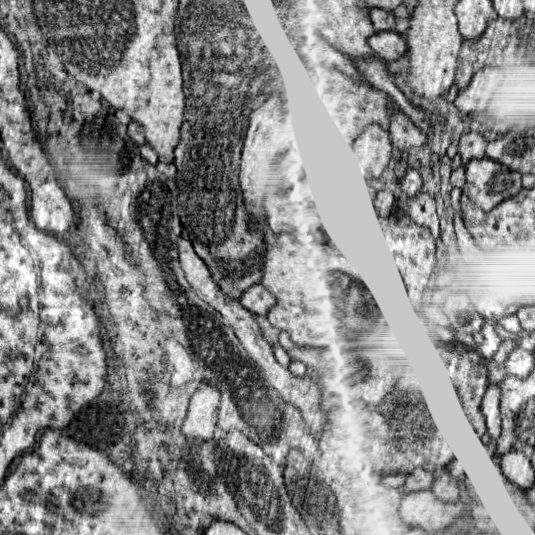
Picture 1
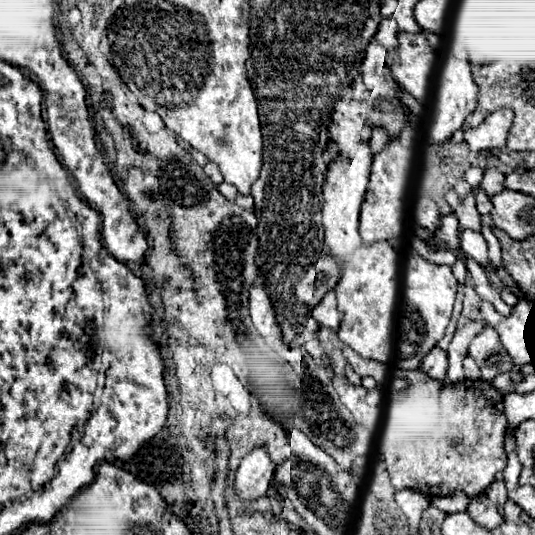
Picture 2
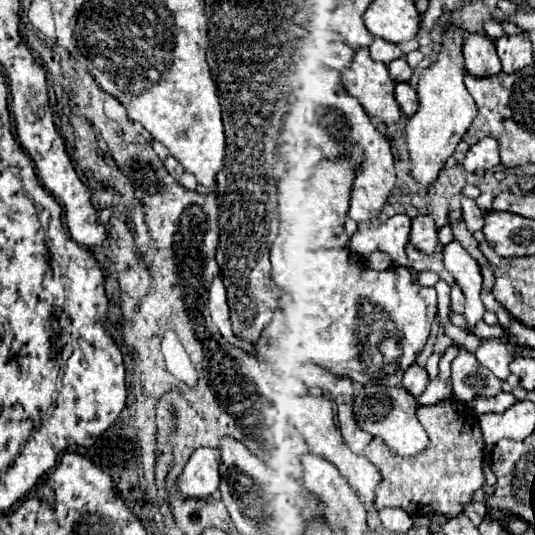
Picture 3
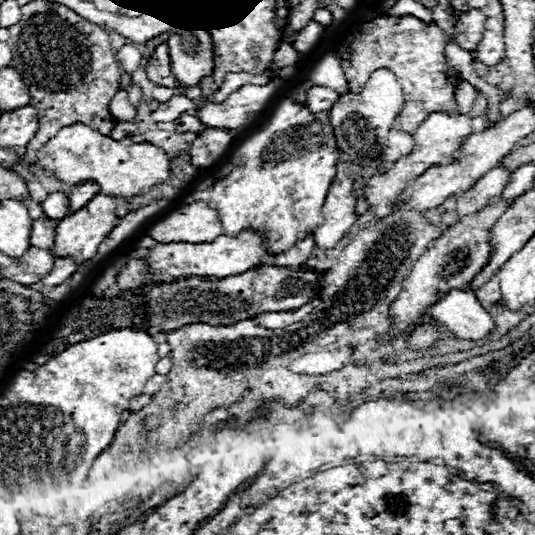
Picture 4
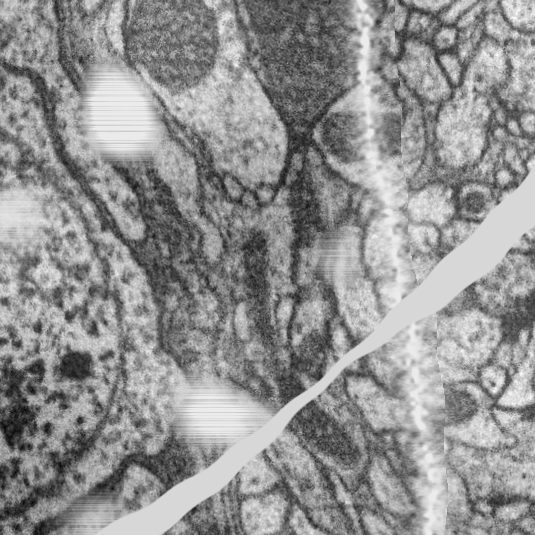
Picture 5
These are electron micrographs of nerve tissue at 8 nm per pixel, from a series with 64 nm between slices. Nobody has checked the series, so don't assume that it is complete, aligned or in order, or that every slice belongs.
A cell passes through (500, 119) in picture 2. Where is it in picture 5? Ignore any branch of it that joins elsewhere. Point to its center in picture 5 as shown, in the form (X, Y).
(529, 122)

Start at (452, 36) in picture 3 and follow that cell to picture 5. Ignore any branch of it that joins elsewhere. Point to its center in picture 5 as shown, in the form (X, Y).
(462, 125)

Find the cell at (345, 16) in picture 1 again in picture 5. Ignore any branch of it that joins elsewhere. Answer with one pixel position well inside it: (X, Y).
(417, 62)

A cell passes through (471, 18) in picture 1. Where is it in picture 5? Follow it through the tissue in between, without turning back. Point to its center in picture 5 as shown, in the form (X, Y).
(520, 5)

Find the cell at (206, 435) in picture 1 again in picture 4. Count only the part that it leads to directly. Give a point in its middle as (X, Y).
(460, 311)

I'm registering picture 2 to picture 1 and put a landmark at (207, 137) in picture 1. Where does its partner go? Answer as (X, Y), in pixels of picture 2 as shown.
(286, 175)

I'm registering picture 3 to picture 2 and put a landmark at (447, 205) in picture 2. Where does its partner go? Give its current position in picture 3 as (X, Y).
(442, 225)

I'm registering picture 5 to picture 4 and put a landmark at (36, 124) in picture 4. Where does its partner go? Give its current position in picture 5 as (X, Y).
(519, 30)

